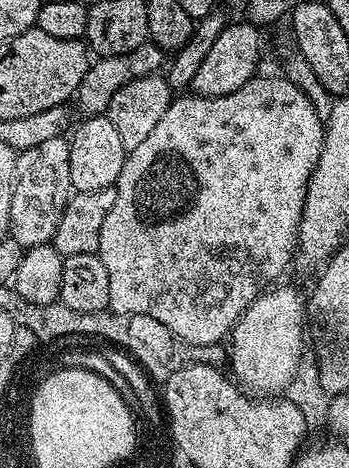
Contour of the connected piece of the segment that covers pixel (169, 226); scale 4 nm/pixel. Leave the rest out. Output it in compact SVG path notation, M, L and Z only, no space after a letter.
M257 76L238 92L226 96L202 98L191 96L177 97L166 108L162 120L154 127L154 132L138 144L138 148L127 151L122 172L116 181L116 199L114 208L102 224L99 255L102 264L106 264L106 276L110 280L110 300L108 310L118 314L141 314L154 316L158 324L166 324L177 338L184 339L192 346L215 346L229 337L236 321L248 310L248 305L259 298L265 290L277 281L276 277L287 268L298 254L300 241L300 217L304 211L304 201L308 191L308 181L320 159L324 143L325 119L310 104L310 100L292 82L283 76L263 78Z

